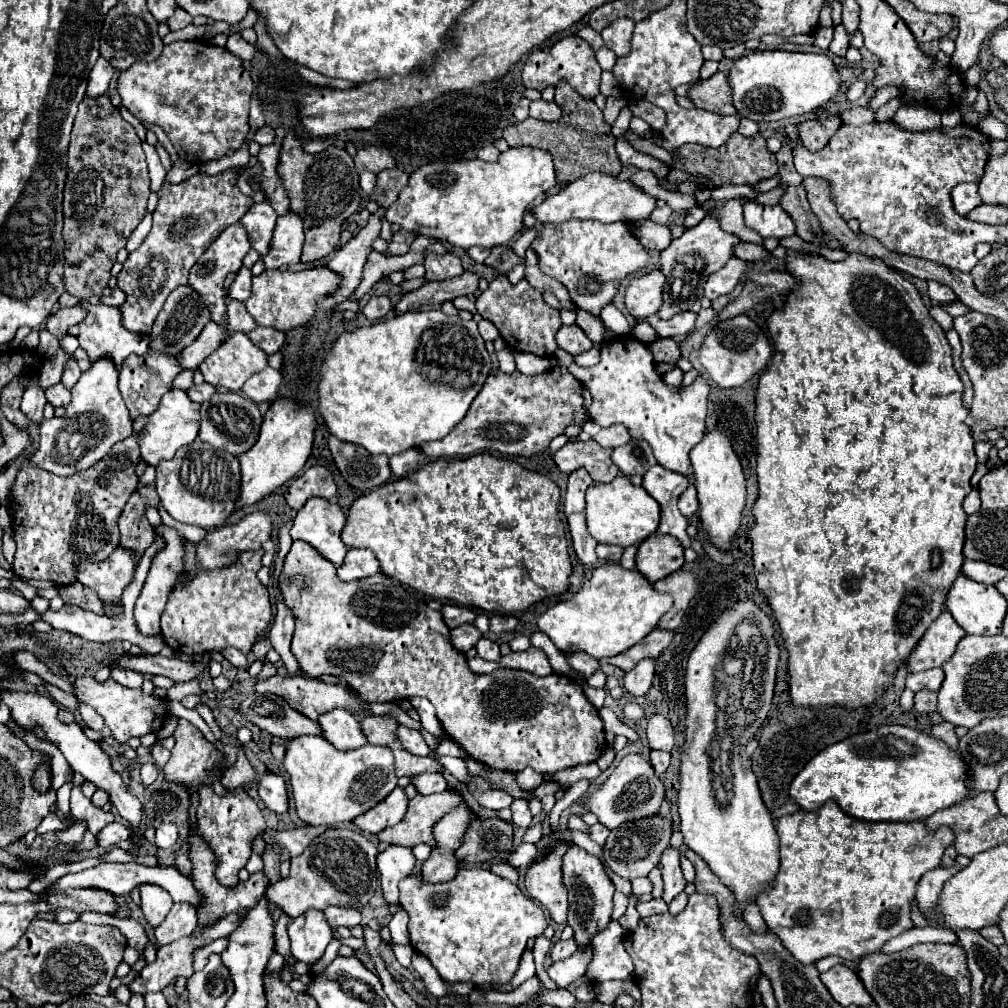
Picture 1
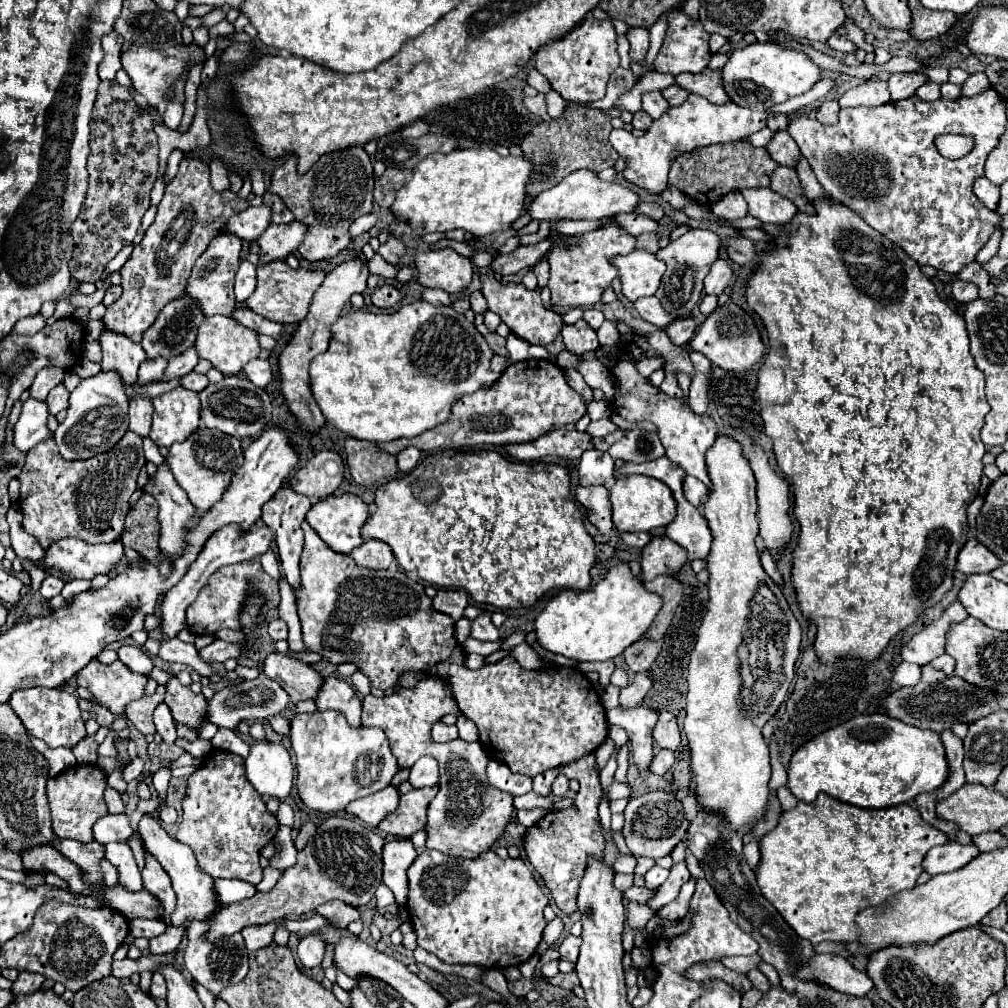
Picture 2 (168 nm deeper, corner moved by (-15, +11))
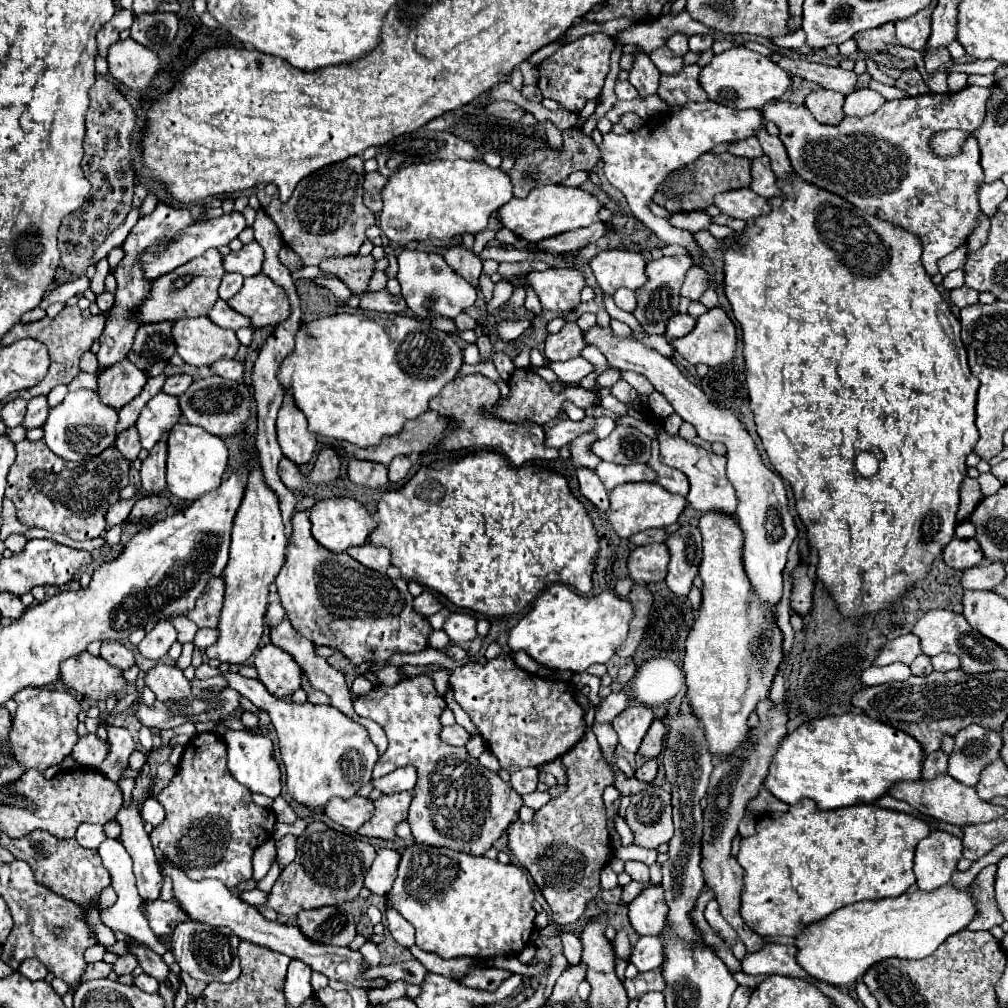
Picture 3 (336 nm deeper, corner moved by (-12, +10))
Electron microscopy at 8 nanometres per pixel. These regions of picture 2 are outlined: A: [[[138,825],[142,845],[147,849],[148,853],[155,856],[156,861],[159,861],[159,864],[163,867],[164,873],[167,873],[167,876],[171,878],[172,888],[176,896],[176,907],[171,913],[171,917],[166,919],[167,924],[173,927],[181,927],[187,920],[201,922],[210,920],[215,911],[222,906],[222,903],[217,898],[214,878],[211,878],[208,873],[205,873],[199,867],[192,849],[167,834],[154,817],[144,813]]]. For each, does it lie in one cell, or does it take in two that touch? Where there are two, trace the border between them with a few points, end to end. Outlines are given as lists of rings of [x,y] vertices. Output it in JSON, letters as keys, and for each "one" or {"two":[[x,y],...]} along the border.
{"A":"one"}

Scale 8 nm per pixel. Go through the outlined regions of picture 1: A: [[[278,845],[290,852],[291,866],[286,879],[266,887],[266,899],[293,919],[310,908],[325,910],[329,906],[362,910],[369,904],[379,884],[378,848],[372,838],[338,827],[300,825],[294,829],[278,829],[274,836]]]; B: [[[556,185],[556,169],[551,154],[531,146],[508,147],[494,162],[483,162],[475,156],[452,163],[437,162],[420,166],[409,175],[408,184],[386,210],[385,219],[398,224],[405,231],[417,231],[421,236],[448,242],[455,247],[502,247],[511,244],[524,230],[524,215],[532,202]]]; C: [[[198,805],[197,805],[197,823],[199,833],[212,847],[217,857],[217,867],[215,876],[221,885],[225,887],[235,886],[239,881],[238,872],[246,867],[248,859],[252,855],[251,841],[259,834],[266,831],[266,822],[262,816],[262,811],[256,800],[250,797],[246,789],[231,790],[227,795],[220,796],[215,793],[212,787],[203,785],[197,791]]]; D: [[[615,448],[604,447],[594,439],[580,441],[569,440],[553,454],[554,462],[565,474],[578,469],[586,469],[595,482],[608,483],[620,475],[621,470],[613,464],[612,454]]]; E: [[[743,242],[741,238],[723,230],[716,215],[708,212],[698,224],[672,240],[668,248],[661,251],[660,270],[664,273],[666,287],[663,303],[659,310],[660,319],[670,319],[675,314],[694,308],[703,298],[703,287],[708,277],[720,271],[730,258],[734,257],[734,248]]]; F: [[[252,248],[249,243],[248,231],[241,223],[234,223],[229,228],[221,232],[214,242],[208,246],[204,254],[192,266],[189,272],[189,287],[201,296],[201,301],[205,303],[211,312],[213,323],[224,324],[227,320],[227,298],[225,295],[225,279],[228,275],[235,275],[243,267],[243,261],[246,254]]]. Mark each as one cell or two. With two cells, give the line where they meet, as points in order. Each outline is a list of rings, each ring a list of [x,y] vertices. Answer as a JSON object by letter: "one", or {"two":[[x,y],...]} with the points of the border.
{"A":{"two":[[329,829],[321,832],[298,855],[291,857]]},"B":"one","C":"one","D":"one","E":"one","F":"one"}

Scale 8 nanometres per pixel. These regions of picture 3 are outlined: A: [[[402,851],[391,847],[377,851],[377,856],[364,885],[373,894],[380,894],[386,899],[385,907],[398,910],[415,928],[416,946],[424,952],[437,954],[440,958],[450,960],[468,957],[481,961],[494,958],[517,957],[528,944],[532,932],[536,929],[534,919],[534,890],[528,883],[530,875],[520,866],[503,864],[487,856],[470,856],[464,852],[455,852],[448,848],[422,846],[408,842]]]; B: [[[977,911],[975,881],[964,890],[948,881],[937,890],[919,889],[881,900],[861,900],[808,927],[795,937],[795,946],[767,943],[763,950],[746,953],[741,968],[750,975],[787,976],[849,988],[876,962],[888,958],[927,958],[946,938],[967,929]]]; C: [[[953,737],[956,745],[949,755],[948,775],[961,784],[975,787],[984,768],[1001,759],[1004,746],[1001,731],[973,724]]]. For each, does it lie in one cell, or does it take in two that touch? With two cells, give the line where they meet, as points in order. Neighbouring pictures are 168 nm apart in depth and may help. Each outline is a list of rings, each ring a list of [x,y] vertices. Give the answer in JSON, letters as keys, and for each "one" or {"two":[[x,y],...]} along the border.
{"A":{"two":[[400,852],[395,877],[391,888],[385,896]]},"B":{"two":[[795,946],[799,965],[814,980]]},"C":"one"}

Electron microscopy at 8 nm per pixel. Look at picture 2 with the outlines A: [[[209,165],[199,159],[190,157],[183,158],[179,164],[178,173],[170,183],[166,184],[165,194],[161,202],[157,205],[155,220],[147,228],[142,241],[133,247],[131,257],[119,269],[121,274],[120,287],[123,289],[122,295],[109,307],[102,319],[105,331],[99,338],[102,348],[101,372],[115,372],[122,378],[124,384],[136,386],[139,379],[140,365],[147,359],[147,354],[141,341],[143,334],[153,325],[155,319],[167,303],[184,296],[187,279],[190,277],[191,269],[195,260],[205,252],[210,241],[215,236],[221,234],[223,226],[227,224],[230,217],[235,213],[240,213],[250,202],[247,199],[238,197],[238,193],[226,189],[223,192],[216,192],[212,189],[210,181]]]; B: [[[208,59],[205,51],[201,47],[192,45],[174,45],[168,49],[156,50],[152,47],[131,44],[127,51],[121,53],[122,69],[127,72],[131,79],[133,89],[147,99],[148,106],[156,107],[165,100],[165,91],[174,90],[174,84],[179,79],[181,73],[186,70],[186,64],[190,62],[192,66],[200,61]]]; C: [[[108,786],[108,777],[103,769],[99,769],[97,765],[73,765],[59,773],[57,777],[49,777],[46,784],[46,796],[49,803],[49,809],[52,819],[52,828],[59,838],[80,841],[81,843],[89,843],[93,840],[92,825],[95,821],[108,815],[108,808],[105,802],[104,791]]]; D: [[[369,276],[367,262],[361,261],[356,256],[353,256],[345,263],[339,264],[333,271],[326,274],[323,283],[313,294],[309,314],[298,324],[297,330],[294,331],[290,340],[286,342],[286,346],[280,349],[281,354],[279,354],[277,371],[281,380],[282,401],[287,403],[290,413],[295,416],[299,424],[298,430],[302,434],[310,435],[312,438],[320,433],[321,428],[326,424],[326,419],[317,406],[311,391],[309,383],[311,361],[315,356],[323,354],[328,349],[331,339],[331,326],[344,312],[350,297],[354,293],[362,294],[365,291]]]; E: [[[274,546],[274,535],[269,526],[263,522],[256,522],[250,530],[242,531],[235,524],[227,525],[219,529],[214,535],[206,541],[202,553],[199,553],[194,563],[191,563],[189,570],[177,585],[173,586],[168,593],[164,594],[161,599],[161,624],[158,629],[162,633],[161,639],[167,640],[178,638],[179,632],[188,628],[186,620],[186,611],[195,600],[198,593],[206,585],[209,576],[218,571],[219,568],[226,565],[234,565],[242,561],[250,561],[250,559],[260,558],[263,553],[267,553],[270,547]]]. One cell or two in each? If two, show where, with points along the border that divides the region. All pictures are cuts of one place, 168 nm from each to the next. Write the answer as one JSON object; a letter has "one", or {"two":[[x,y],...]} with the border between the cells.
{"A":{"two":[[105,330],[122,333],[140,344]]},"B":"one","C":"one","D":"one","E":"one"}

